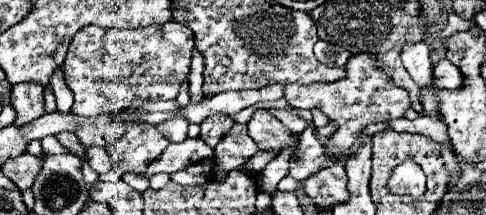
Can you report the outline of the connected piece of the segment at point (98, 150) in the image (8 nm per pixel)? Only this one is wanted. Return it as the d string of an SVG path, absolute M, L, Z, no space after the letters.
M87 147L87 153L89 153L89 165L97 173L107 173L113 167L113 161L105 147Z

